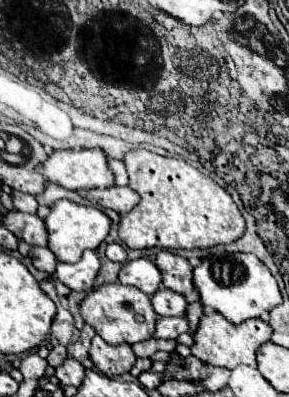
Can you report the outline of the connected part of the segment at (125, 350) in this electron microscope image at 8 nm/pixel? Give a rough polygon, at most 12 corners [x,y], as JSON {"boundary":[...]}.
{"boundary":[[93,337],[89,355],[107,377],[131,371],[137,361],[127,343]]}

